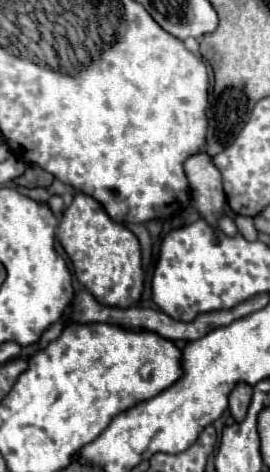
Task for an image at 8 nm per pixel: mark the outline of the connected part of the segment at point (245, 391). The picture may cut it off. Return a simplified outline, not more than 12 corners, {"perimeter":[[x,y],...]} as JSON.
{"perimeter":[[238,383],[230,393],[230,413],[246,417],[252,385]]}

